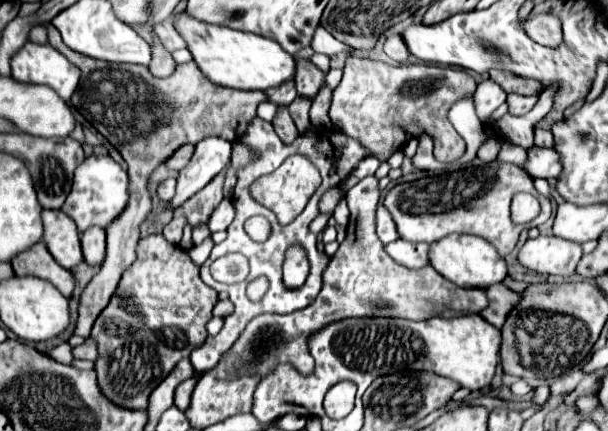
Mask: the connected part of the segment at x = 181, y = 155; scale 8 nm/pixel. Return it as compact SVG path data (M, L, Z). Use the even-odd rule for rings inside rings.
M183 144L183 146L177 148L175 154L165 162L165 166L171 168L171 170L181 170L181 168L185 168L185 166L189 164L189 160L191 160L191 152L193 152L193 150L195 150L193 144Z

